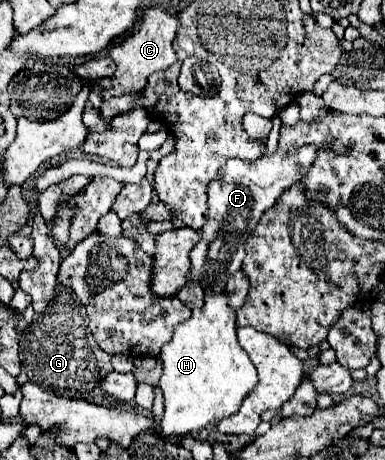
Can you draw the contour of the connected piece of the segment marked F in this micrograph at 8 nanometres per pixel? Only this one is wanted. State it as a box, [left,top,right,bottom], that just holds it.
[190,144,316,294]

